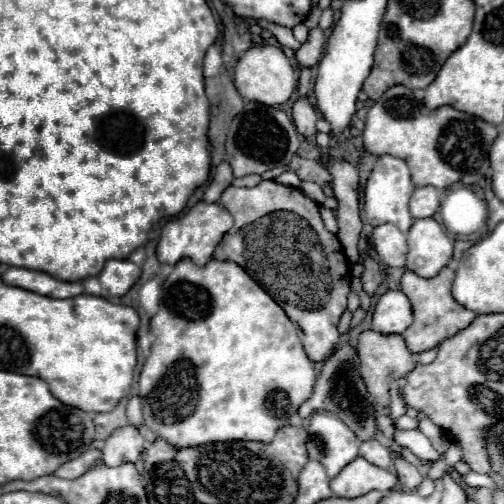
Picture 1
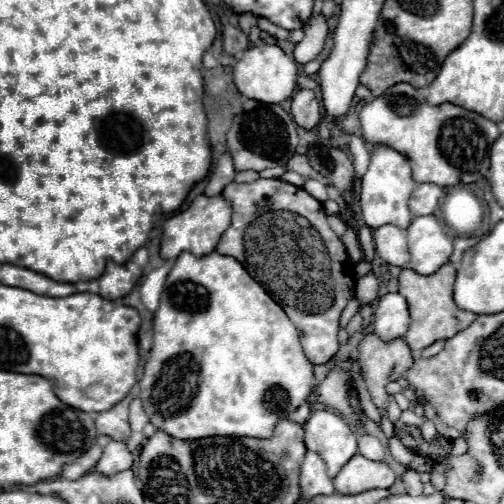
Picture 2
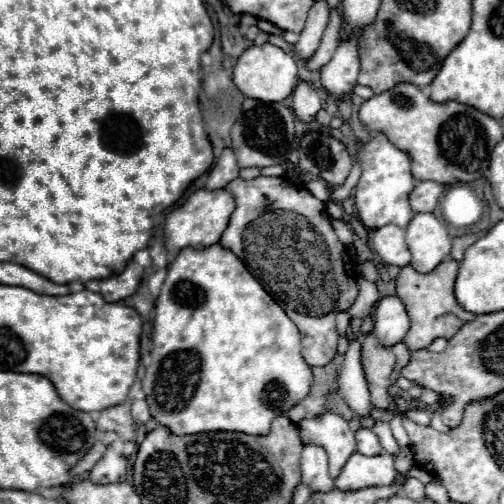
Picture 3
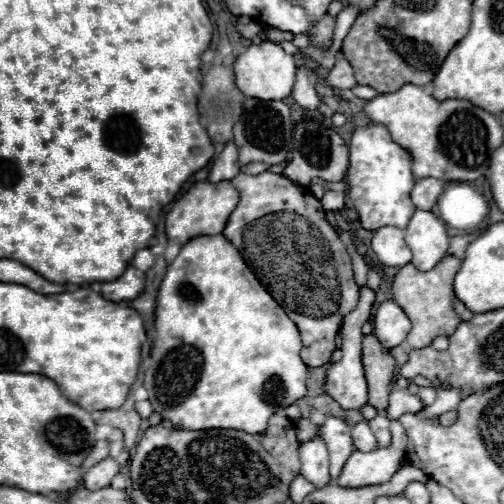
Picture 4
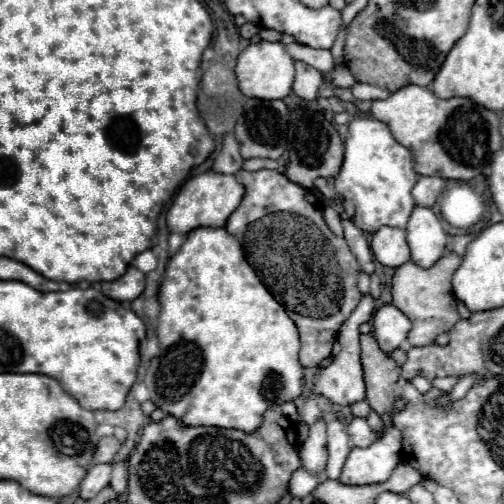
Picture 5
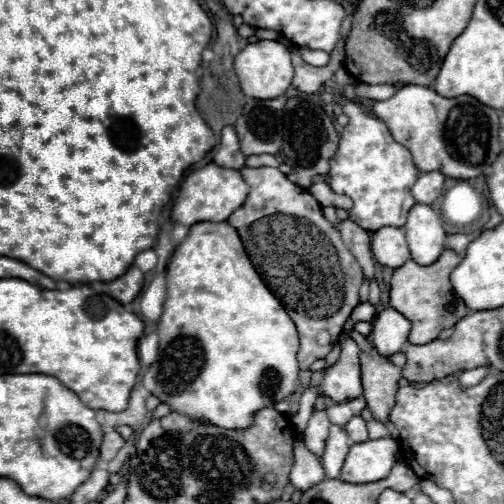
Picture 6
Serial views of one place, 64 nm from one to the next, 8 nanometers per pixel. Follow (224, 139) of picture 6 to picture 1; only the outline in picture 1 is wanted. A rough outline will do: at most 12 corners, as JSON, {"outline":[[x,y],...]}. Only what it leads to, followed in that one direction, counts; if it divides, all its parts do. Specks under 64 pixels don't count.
{"outline":[[226,160],[216,166],[204,192],[206,202],[218,202],[234,180]]}

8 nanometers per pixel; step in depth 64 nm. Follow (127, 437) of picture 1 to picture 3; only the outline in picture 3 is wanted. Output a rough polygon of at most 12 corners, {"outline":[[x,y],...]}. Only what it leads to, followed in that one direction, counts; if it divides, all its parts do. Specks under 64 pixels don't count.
{"outline":[[112,448],[88,472],[92,484],[116,482],[128,460]]}

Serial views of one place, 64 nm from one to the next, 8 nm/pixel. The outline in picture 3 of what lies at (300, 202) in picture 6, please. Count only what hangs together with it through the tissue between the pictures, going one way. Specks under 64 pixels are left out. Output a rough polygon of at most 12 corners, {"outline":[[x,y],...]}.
{"outline":[[284,176],[236,178],[220,244],[336,356],[358,294],[326,204]]}

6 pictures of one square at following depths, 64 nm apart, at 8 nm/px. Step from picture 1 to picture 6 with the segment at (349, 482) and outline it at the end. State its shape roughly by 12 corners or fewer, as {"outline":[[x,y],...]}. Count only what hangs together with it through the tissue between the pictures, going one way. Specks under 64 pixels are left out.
{"outline":[[398,440],[352,444],[340,478],[352,484],[390,474]]}

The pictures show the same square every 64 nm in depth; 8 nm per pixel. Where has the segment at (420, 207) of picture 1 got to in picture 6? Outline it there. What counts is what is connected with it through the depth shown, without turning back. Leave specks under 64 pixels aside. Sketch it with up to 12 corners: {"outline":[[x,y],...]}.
{"outline":[[424,172],[412,186],[416,202],[432,204],[446,176]]}

